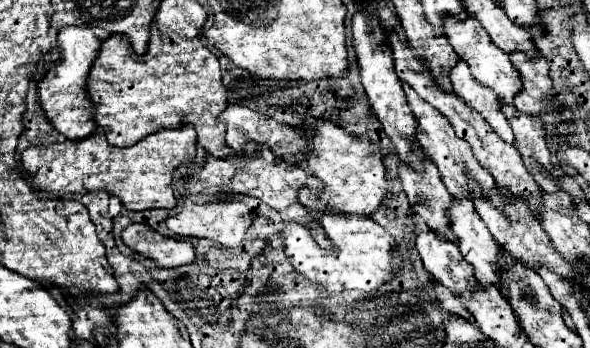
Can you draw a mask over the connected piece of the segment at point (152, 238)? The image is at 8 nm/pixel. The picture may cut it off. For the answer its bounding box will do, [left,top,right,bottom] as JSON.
[122,223,194,267]

